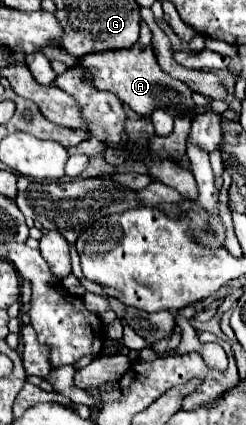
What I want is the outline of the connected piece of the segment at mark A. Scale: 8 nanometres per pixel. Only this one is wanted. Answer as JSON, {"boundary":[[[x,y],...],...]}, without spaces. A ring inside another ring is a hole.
{"boundary":[[[142,21],[142,29],[140,29],[140,37],[138,41],[128,47],[128,51],[100,51],[96,55],[86,55],[82,59],[78,59],[80,67],[86,67],[92,75],[92,85],[100,91],[110,91],[114,93],[118,99],[122,99],[122,103],[126,103],[130,109],[134,109],[140,117],[150,117],[154,109],[164,109],[166,113],[170,113],[172,117],[190,117],[194,119],[196,115],[192,113],[192,91],[182,83],[172,79],[168,73],[164,73],[154,57],[152,51],[152,33],[148,29],[148,25]]]}

